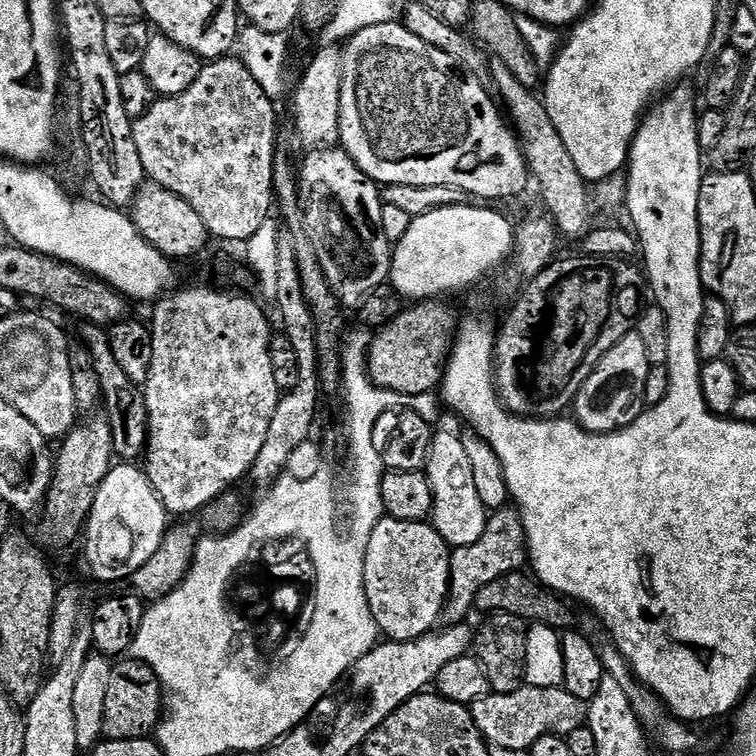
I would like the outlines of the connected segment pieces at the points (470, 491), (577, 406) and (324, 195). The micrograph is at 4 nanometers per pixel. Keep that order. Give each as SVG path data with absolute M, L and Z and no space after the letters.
M437 431L428 447L426 475L432 487L433 502L430 523L442 534L442 538L452 548L470 546L482 538L482 530L488 525L489 509L482 506L478 489L474 486L474 474L470 471L470 461L466 459L464 441L452 432Z
M636 331L627 332L624 337L594 366L594 370L582 382L570 408L577 424L588 432L618 432L630 426L645 410L644 391L646 374L650 374L652 365L646 358L646 346Z
M339 146L317 148L306 156L304 165L301 163L298 168L304 231L310 242L314 242L330 290L334 290L345 309L359 309L362 301L389 279L392 271L393 245L382 234L381 189Z

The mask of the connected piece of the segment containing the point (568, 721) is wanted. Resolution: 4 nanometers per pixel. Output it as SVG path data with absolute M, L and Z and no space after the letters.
M523 686L510 694L492 692L470 706L478 730L492 748L527 753L543 736L563 736L585 727L588 710L585 701L574 698L565 688L530 688Z

